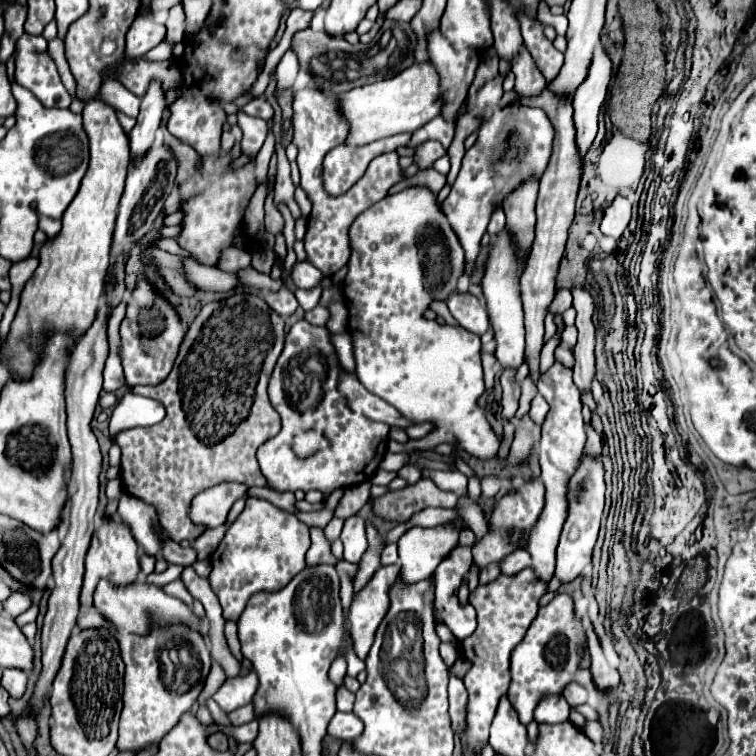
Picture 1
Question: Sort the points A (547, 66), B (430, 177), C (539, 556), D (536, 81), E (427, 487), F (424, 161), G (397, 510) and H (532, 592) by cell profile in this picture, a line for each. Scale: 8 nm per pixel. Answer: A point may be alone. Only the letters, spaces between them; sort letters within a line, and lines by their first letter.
A
B
C
D
E G
F
H

